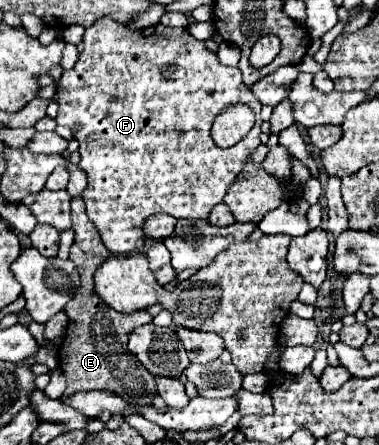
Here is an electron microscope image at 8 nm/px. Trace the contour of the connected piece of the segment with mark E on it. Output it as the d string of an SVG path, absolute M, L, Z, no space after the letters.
M108 306L104 308L64 308L68 314L68 328L66 336L60 344L58 358L60 368L66 376L68 388L66 394L80 392L80 390L106 390L116 396L126 398L130 404L152 404L152 398L156 394L156 382L154 376L128 352L128 334L136 330L138 326L148 324L152 318L146 310L134 312L124 316L122 312L116 312Z

